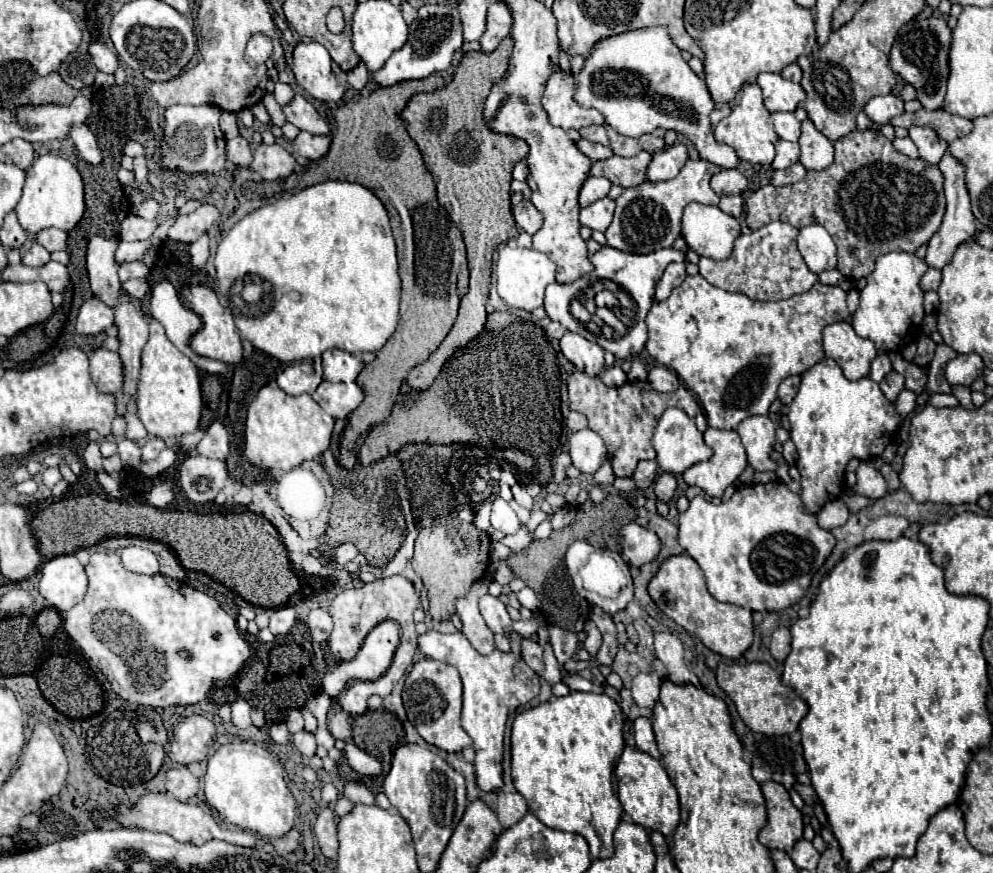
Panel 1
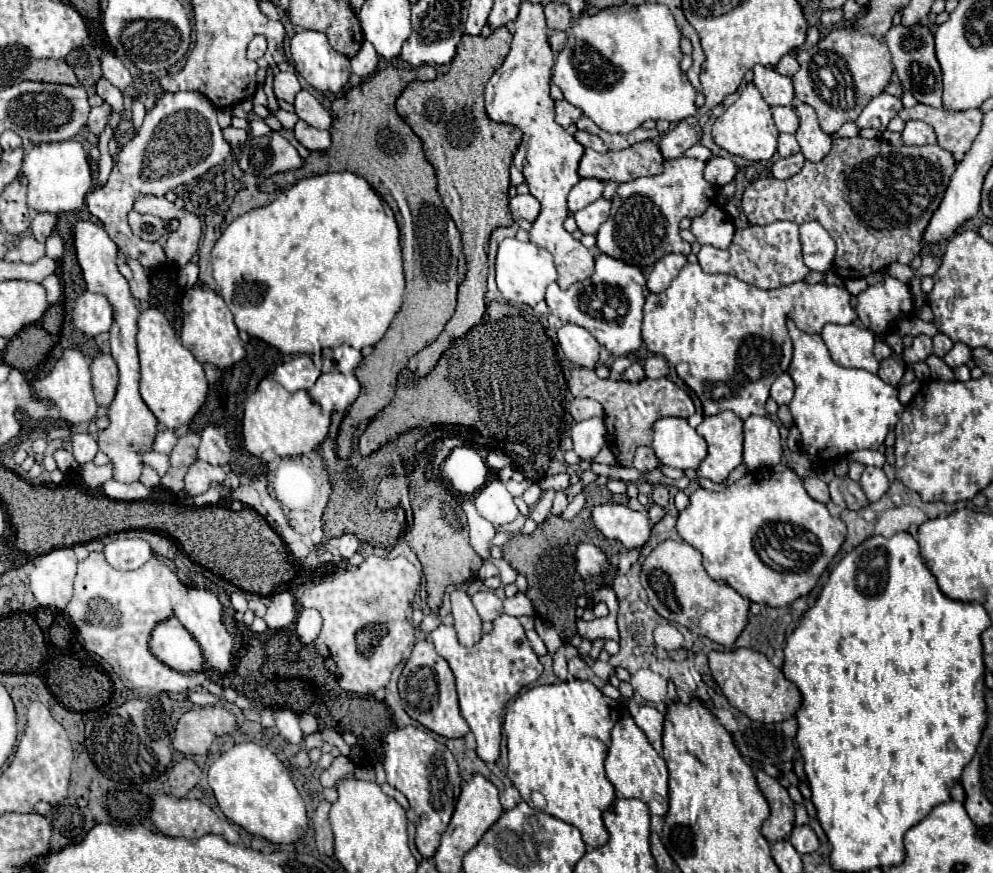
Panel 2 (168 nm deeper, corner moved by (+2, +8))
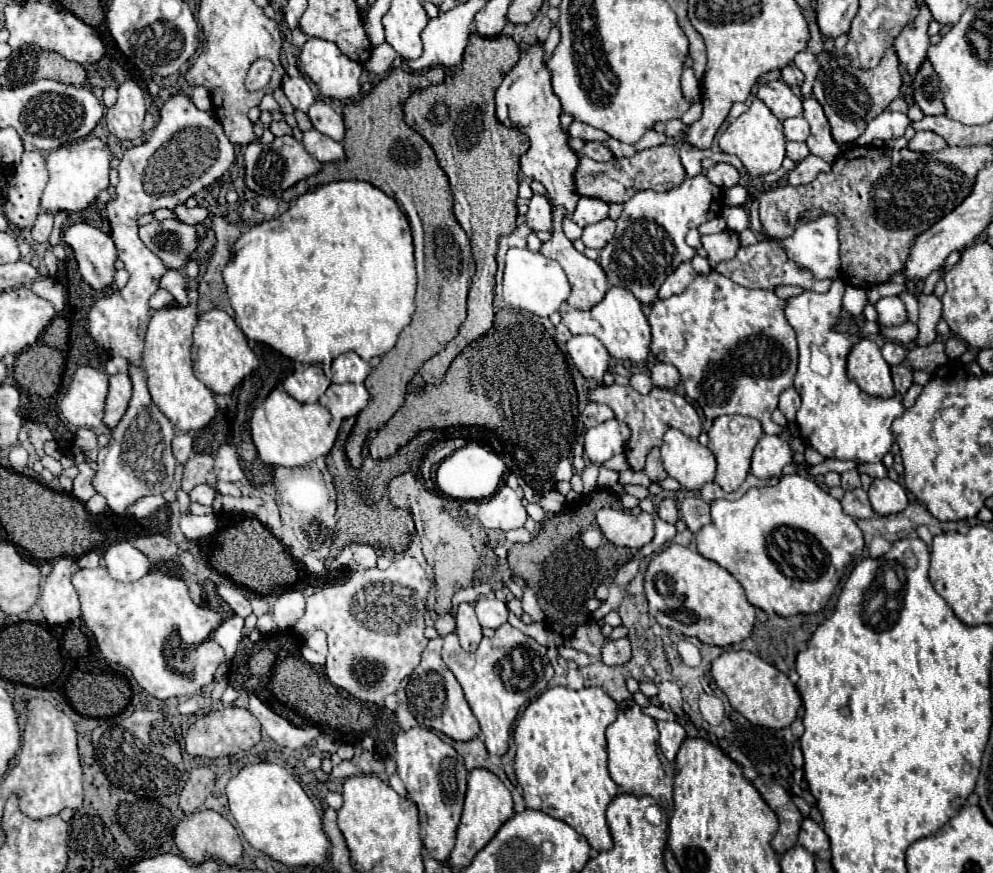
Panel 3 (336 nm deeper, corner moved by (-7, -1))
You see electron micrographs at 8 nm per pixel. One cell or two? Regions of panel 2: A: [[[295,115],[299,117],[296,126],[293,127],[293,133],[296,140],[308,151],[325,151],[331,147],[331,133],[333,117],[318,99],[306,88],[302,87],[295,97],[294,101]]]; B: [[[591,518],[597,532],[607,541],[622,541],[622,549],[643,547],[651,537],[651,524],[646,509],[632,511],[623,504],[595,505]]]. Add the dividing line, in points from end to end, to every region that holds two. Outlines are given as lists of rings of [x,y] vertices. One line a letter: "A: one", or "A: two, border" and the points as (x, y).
A: two, border (299, 120), (303, 120), (315, 128), (328, 130)
B: one

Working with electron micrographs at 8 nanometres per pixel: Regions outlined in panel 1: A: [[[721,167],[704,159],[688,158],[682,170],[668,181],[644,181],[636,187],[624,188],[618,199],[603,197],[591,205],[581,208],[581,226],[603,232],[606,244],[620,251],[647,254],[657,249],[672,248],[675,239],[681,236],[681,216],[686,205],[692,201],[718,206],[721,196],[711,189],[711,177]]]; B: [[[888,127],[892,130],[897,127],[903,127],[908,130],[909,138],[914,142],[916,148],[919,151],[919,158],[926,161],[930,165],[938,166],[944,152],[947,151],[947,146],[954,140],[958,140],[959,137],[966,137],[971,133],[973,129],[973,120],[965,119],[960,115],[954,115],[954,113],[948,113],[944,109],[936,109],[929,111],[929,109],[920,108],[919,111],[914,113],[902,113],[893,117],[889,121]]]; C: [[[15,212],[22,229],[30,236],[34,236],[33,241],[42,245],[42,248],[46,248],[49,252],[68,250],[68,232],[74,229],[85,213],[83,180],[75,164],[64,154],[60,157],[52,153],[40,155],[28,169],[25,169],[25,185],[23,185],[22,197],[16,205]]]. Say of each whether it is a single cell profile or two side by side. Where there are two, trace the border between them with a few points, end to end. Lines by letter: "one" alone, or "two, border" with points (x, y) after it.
A: two, border (615, 200), (612, 220), (604, 233)
B: two, border (906, 129), (912, 125), (929, 126), (947, 144)
C: two, border (67, 232), (61, 228), (51, 227), (43, 228), (33, 235)

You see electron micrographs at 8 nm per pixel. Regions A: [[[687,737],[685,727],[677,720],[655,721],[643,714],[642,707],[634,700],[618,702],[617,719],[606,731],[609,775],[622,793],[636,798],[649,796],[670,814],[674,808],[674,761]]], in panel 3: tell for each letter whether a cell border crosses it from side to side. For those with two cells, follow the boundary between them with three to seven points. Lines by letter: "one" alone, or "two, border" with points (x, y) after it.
A: two, border (656, 721), (657, 744), (660, 751), (673, 763)

